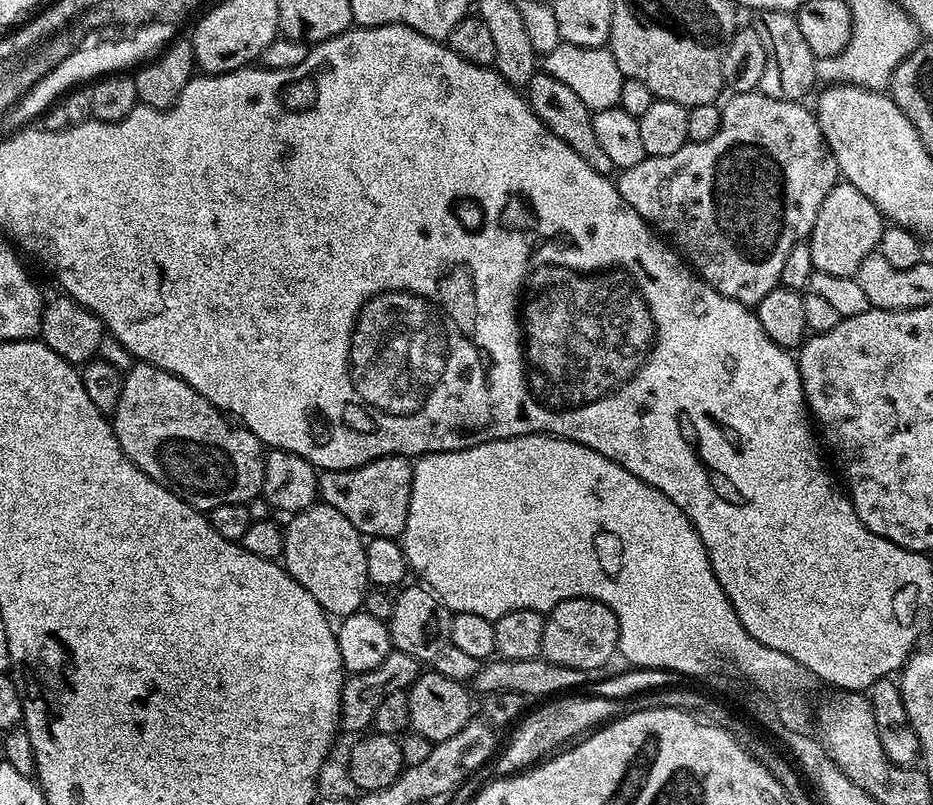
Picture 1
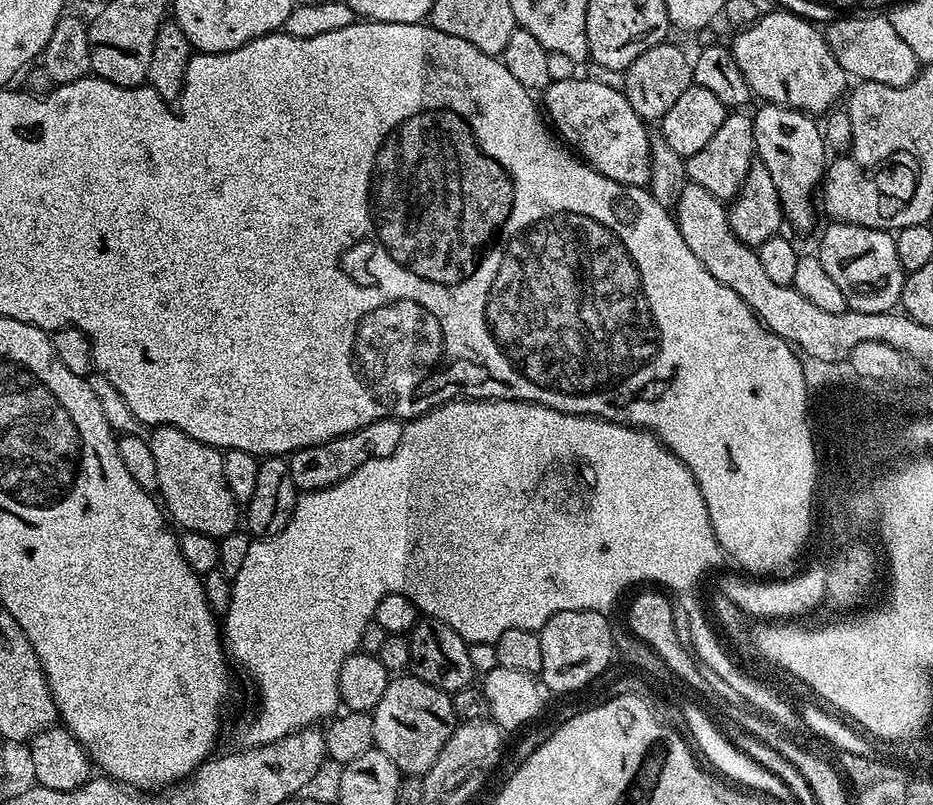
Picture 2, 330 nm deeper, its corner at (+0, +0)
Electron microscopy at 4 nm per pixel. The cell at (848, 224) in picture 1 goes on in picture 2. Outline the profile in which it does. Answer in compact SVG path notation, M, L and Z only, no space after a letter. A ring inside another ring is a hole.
M843 222L829 223L829 228L820 236L818 255L826 274L842 290L842 298L846 298L848 308L862 314L878 314L891 312L900 304L900 296L904 292L906 273L898 262L896 237L891 231L883 228L867 228L865 224L845 224Z

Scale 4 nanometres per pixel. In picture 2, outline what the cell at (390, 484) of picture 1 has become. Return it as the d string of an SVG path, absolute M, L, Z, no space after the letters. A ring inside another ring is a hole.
M387 416L370 426L362 426L330 442L299 448L287 457L290 478L294 478L294 486L301 493L320 492L323 488L333 488L338 482L342 482L342 478L350 478L350 474L354 474L354 470L358 470L362 462L370 462L374 458L386 458L394 454L403 433L404 424L392 416Z

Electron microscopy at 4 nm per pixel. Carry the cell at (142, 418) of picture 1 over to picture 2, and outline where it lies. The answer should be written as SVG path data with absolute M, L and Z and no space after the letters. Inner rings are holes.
M165 424L153 427L151 432L147 441L158 466L158 496L171 523L181 524L179 527L186 532L217 538L237 531L238 505L230 494L230 486L226 486L226 474L222 474L224 452Z

